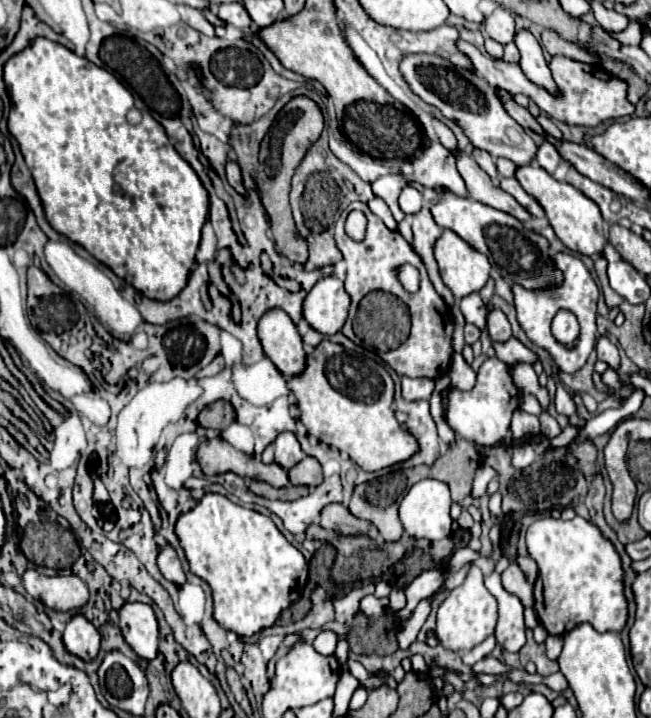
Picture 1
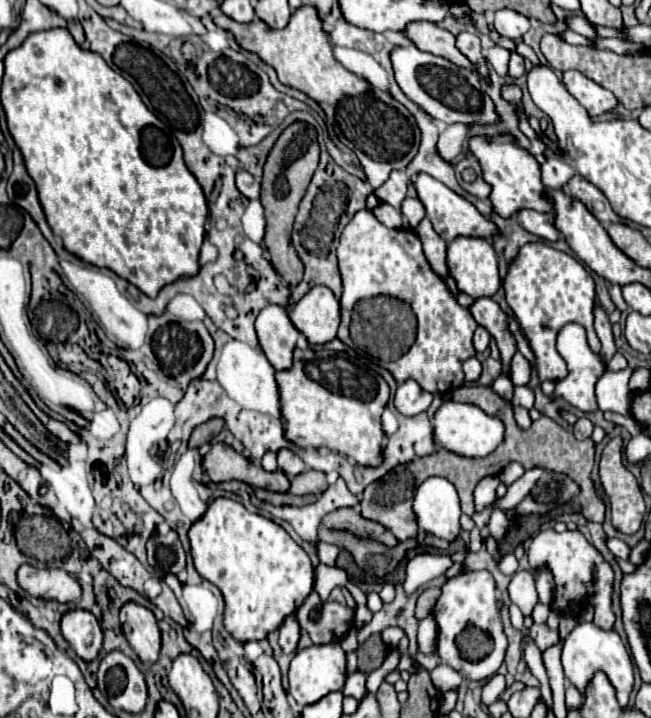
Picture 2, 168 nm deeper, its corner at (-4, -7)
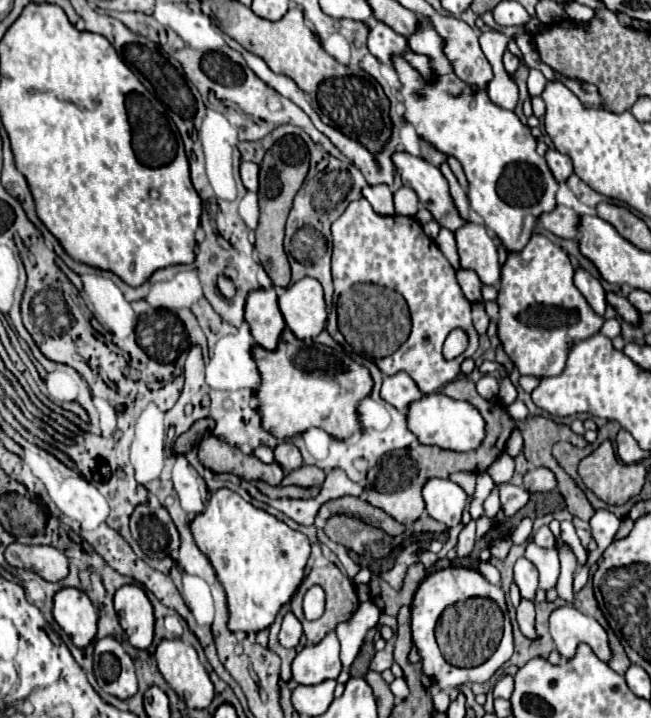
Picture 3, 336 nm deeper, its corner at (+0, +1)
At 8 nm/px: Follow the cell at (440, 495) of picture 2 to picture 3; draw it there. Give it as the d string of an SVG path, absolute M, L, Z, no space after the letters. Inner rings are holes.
M428 478L422 488L422 498L426 502L426 512L434 520L448 528L460 524L466 508L466 494L458 484L444 478Z

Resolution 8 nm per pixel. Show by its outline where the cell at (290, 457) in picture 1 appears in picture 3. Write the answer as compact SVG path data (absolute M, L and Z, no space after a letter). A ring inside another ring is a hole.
M280 442L276 448L274 448L274 458L276 462L286 470L296 470L302 466L302 454L300 450L292 444L292 442Z

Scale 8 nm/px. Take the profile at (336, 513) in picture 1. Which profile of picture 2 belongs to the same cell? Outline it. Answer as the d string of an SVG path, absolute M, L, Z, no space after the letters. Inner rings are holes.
M342 508L342 510L334 510L330 514L326 514L326 518L322 518L322 524L326 528L334 528L334 530L350 530L354 536L360 538L374 538L378 540L384 532L388 532L382 524L374 522L374 520L366 520L360 512L356 512L354 508Z

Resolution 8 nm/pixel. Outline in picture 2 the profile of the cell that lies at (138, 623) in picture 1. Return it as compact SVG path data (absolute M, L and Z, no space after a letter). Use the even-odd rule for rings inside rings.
M126 602L120 608L120 620L122 632L138 658L146 664L154 664L160 654L160 628L154 614L136 602Z

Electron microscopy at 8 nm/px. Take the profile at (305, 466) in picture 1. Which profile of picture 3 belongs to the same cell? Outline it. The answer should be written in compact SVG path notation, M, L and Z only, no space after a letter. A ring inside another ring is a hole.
M300 466L298 470L286 474L282 486L296 484L302 488L310 488L310 486L320 486L322 482L324 482L324 470L320 470L318 466Z

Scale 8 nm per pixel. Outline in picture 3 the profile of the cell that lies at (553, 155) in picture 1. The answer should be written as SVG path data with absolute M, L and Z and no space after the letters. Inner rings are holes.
M548 150L546 152L546 162L558 182L566 182L566 178L572 174L572 160L566 154L560 154L558 150Z

